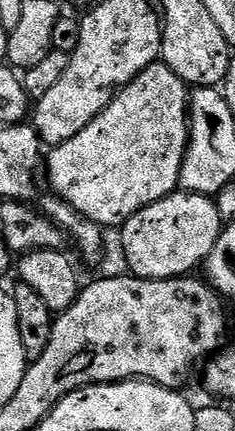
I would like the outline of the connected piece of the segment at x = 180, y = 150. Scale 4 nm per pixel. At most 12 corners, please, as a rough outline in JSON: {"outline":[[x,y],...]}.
{"outline":[[163,61],[47,152],[49,188],[123,227],[180,187],[189,98]]}

